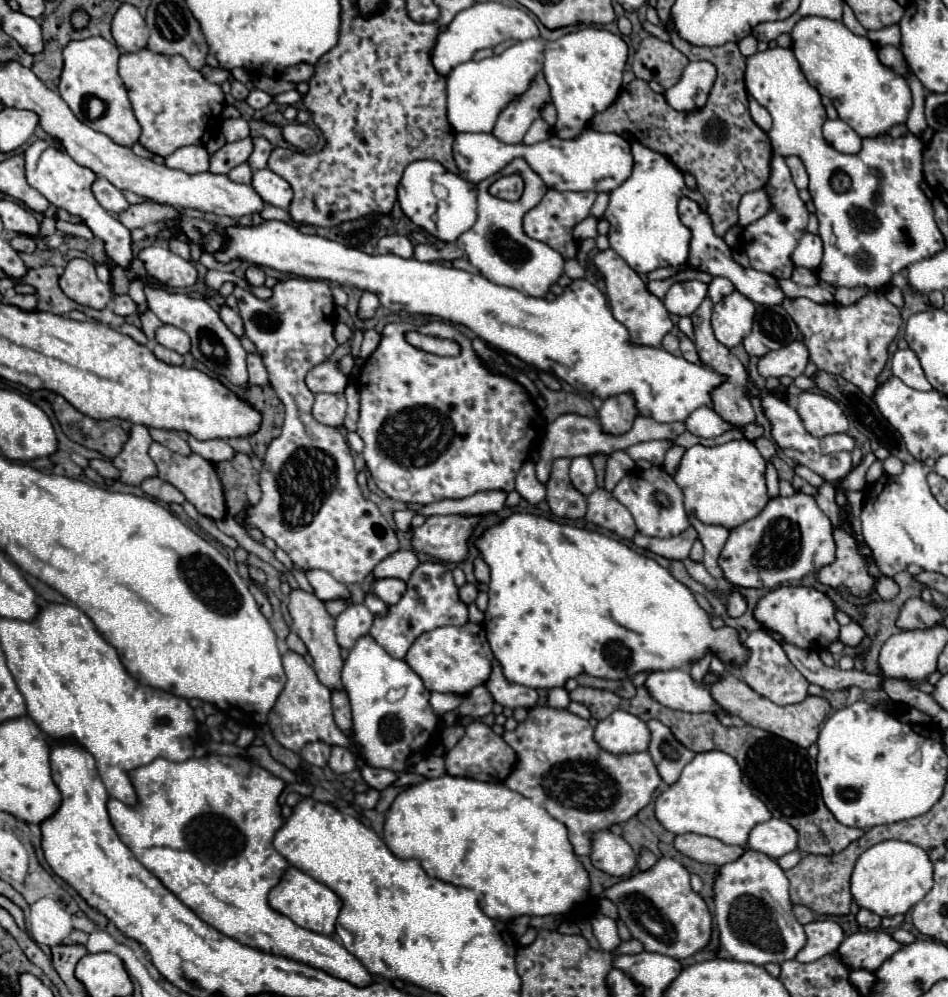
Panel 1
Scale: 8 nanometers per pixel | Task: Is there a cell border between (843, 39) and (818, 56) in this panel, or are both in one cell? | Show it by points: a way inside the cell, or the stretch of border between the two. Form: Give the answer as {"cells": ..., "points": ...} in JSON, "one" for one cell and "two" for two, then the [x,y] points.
{"cells":"one","points":[[823,47]]}

